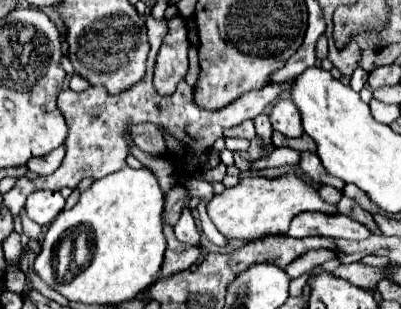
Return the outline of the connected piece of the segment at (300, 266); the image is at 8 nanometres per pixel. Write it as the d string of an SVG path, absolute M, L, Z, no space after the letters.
M310 250L310 252L302 254L300 258L296 258L292 264L288 264L288 266L286 266L286 272L288 272L288 276L298 278L300 274L306 274L306 272L312 270L314 266L324 264L324 262L328 262L328 260L336 260L336 258L338 258L338 256L336 256L336 252L332 252L332 250Z

